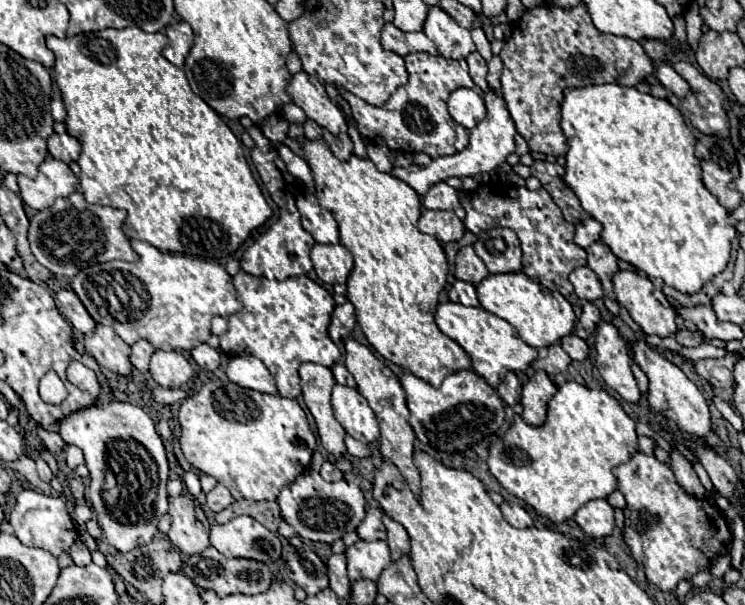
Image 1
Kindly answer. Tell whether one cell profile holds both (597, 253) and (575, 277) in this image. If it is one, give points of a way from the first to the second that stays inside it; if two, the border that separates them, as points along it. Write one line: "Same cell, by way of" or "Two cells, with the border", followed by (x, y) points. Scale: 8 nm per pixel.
Two cells, with the border (587, 266), (596, 273), (597, 279), (600, 279), (600, 284), (603, 288), (604, 298)

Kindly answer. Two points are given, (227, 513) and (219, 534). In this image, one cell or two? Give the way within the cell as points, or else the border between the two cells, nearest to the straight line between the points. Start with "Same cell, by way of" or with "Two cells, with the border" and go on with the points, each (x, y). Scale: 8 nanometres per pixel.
Two cells, with the border (218, 524), (225, 524), (232, 520), (232, 518), (236, 518), (236, 516), (246, 515), (260, 521), (260, 524), (263, 524), (268, 530), (277, 533)

